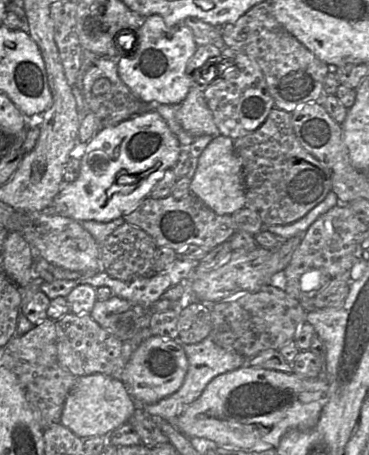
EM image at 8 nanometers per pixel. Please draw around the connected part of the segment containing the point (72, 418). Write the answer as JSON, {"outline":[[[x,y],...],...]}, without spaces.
{"outline":[[[95,373],[77,377],[63,407],[60,424],[77,437],[107,437],[113,430],[126,424],[138,403],[130,395],[126,385],[112,375]]]}

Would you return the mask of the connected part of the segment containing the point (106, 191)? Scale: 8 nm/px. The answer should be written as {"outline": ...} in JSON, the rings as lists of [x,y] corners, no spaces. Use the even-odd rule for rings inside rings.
{"outline":[[[155,110],[136,115],[119,124],[99,129],[89,140],[83,151],[79,152],[79,175],[71,183],[63,184],[60,192],[54,197],[57,213],[75,221],[94,220],[111,222],[131,213],[164,176],[167,169],[173,168],[178,161],[181,145],[171,132],[162,116]]]}

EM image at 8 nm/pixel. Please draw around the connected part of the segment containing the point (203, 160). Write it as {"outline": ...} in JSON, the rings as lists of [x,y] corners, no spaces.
{"outline":[[[221,134],[213,137],[199,156],[189,189],[218,215],[232,215],[246,206],[242,163],[234,150],[233,139]]]}

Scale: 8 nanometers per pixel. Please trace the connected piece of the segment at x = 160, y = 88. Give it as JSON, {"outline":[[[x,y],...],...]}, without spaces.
{"outline":[[[154,14],[136,31],[134,43],[130,54],[116,58],[121,81],[143,103],[179,105],[191,89],[186,66],[198,47],[192,30],[184,25],[169,28],[160,15]]]}

